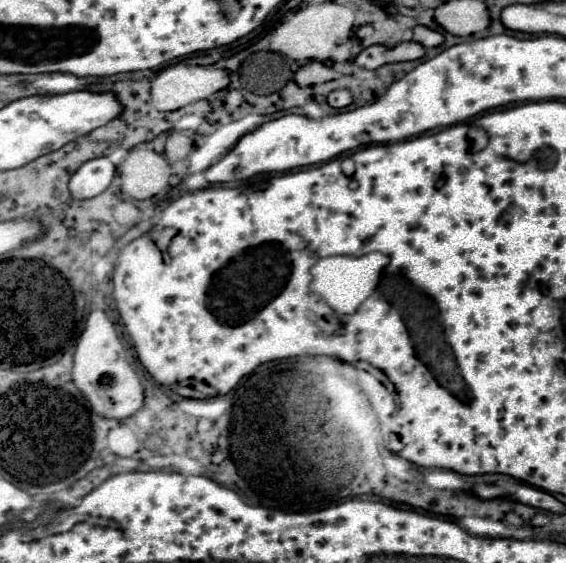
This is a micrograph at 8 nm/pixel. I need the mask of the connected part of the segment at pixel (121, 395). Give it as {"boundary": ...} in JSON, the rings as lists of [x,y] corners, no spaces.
{"boundary":[[[93,310],[89,314],[85,330],[79,336],[77,352],[73,358],[73,382],[89,400],[91,408],[103,418],[123,420],[143,408],[145,386],[127,362],[125,348],[117,338],[113,322],[101,310]]]}

